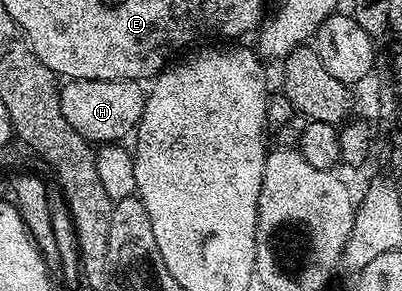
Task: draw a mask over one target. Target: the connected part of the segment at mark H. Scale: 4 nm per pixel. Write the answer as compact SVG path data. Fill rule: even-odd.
M71 79L61 87L61 108L71 129L89 136L93 144L113 145L136 132L146 94L146 88L131 79Z

